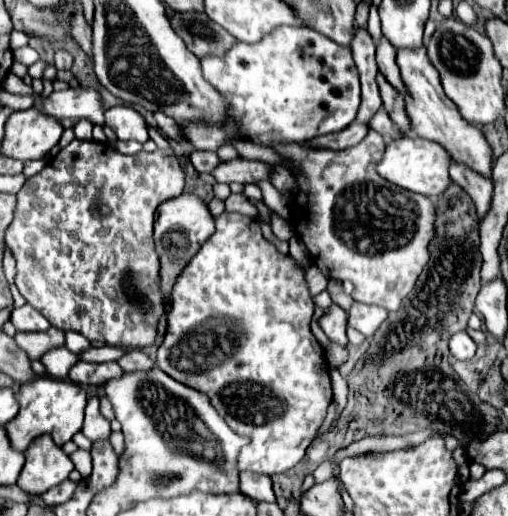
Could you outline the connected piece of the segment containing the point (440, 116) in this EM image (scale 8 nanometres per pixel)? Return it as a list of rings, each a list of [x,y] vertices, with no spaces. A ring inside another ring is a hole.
[[[384,36],[376,44],[376,62],[378,62],[380,72],[396,86],[398,92],[408,90],[408,96],[404,96],[404,100],[406,100],[406,112],[408,112],[414,134],[418,134],[426,140],[438,142],[440,146],[446,148],[446,152],[456,162],[466,164],[468,168],[476,170],[478,174],[490,178],[492,150],[490,150],[486,138],[482,136],[482,132],[478,128],[464,122],[464,118],[460,116],[454,102],[444,94],[438,70],[434,70],[434,64],[428,60],[430,58],[428,58],[424,46],[420,46],[418,50],[398,50],[398,54],[396,54],[394,46],[390,46],[390,42],[386,42]],[[398,68],[400,68],[400,72],[398,72]],[[400,74],[402,74],[402,80],[400,80]]]

